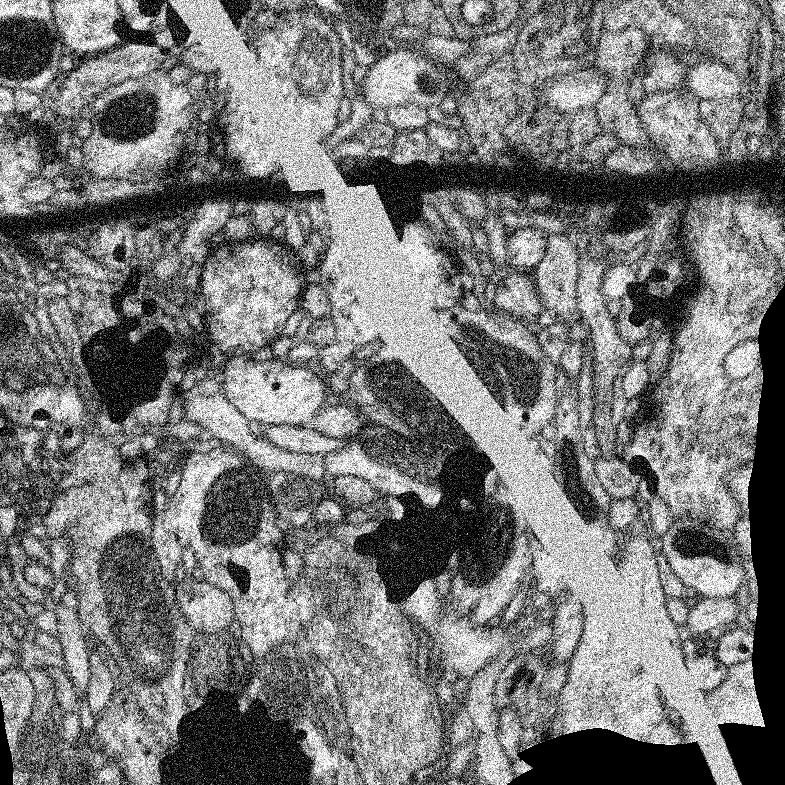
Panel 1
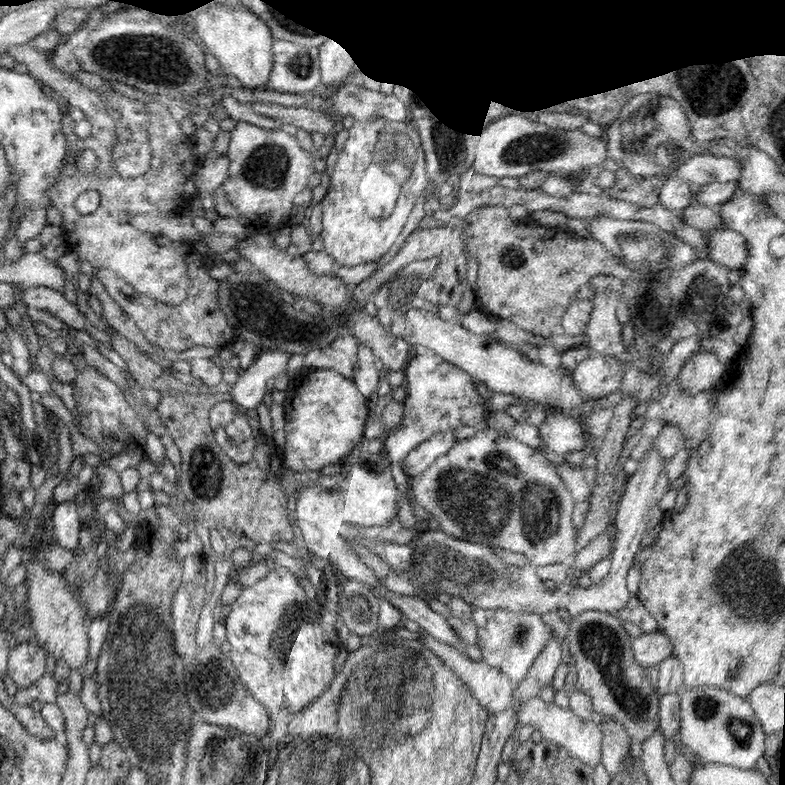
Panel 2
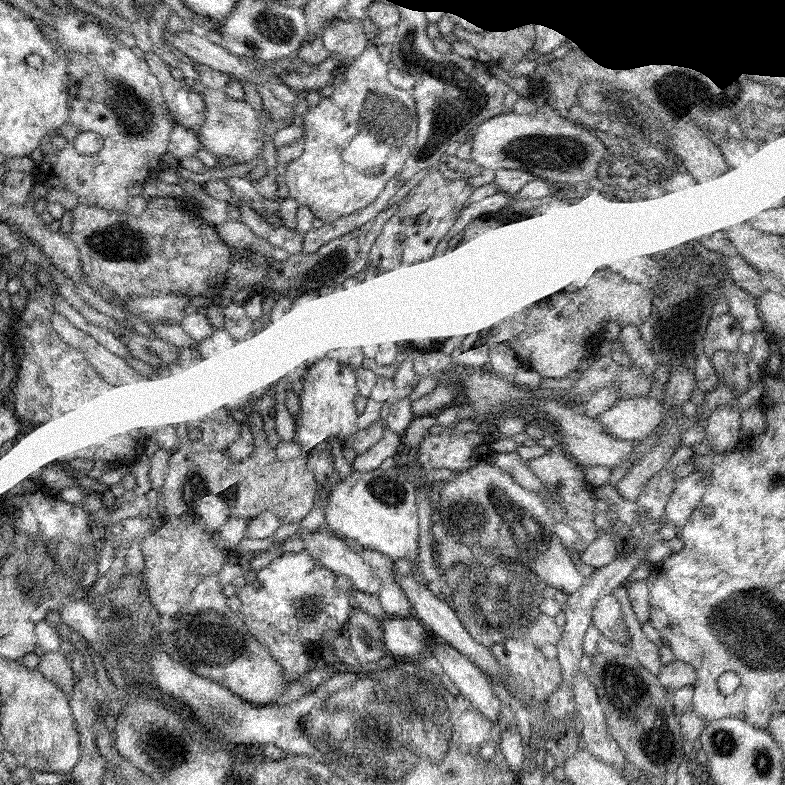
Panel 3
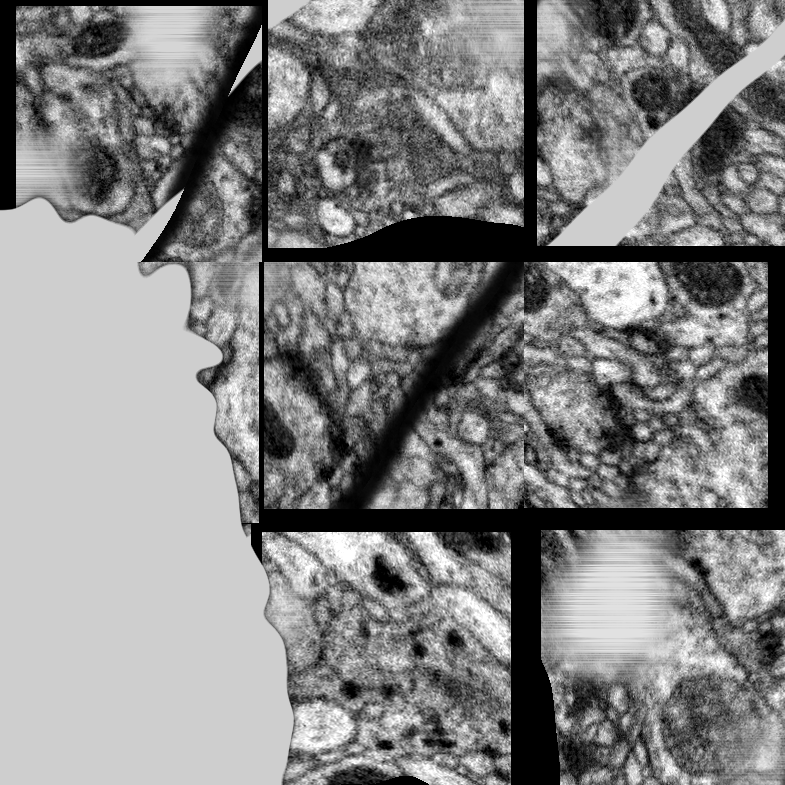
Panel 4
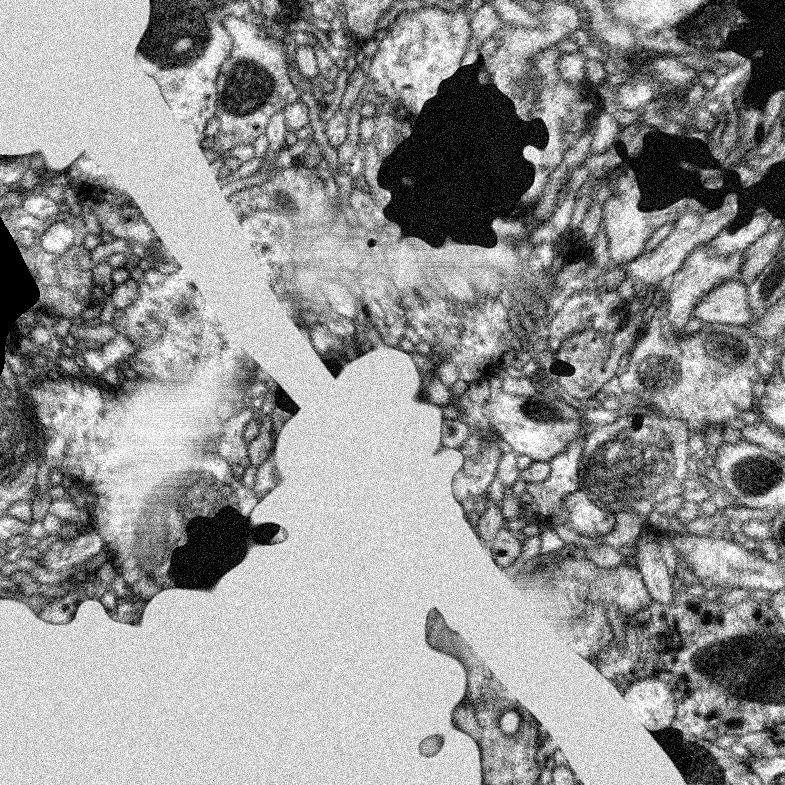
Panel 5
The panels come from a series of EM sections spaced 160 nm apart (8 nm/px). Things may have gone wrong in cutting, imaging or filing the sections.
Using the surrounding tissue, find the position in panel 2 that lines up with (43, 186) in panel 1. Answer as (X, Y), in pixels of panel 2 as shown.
(156, 213)

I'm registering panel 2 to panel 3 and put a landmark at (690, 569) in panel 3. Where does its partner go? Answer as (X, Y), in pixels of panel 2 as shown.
(685, 522)

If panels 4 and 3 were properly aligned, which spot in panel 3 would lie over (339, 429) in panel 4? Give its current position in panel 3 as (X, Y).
(233, 264)

